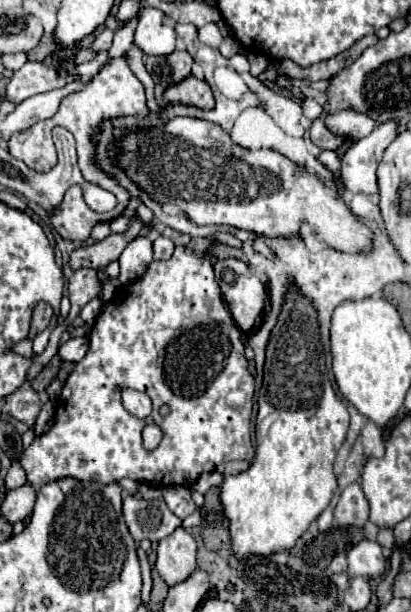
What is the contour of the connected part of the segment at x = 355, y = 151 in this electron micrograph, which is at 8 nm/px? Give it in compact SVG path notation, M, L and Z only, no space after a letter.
M385 122L379 128L375 128L369 136L355 140L351 144L351 148L345 152L343 160L341 160L341 180L345 190L349 190L351 194L377 194L377 166L383 158L385 148L395 140L395 122Z

